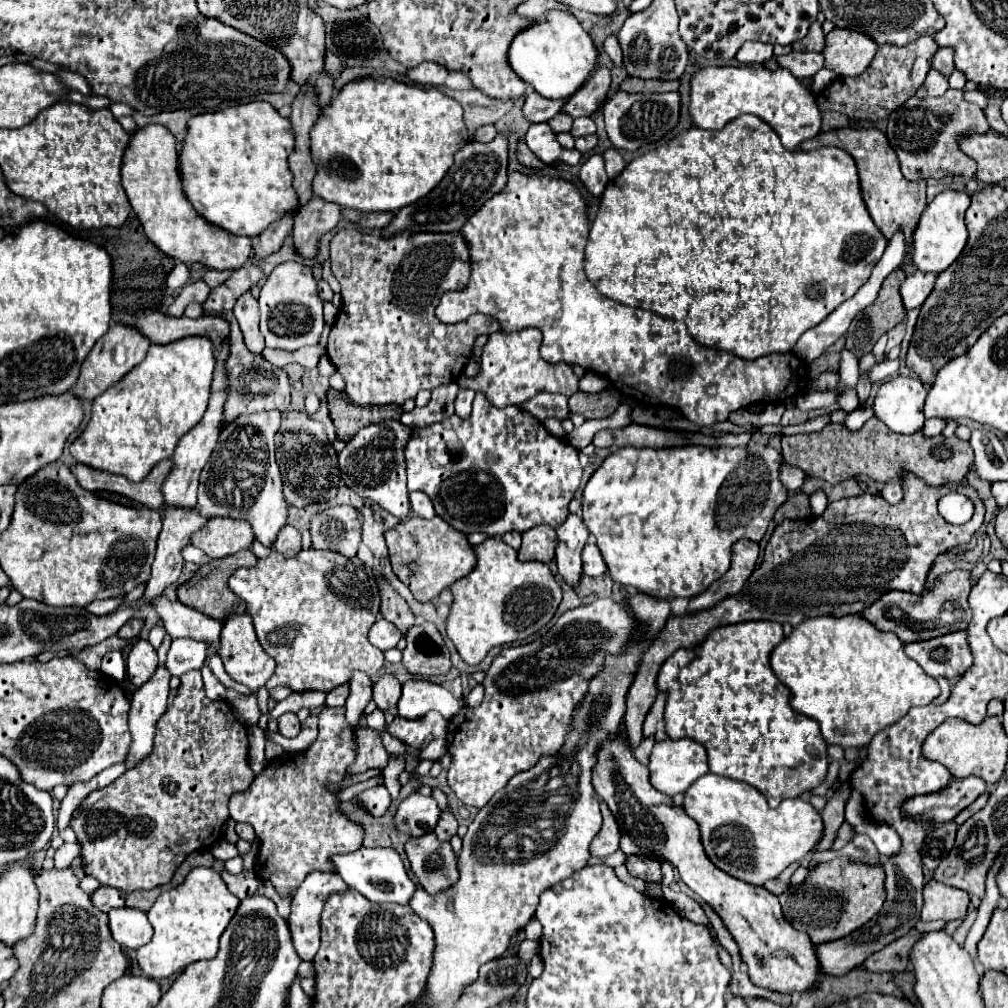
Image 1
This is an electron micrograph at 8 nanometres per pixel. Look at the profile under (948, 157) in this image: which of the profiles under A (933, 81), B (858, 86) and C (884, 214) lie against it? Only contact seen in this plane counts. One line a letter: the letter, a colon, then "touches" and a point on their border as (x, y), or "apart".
A: touches (931, 95)
B: touches (900, 106)
C: touches (899, 162)

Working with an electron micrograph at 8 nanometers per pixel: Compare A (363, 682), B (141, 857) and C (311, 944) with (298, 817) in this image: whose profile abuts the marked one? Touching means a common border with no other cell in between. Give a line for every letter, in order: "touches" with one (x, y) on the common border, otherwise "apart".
A: touches (346, 719)
B: touches (237, 792)
C: touches (308, 874)

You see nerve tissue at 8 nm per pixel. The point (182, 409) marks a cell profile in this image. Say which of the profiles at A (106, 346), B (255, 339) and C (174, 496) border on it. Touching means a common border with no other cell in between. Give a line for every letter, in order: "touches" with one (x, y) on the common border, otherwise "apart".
A: touches (126, 373)
B: apart
C: touches (206, 407)

